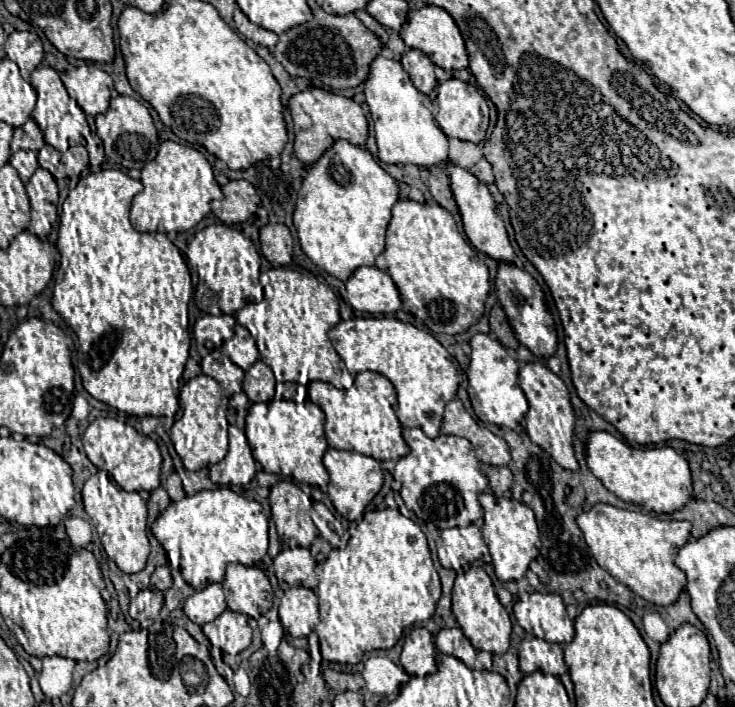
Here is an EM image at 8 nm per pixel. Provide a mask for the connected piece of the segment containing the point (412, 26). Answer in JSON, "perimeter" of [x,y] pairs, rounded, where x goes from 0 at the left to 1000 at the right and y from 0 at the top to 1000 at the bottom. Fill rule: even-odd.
{"perimeter":[[[580,7],[574,13],[563,13],[555,18],[555,27],[550,38],[544,41],[544,55],[558,66],[580,75],[590,92],[618,100],[618,98],[634,98],[637,95],[637,75],[631,66],[631,55],[618,33],[618,27],[593,7]]]}

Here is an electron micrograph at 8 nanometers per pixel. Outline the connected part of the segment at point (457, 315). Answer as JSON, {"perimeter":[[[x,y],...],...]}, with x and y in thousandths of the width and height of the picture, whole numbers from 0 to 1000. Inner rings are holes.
{"perimeter":[[[541,284],[536,290],[533,313],[525,330],[525,352],[512,366],[512,378],[533,392],[533,397],[544,412],[550,434],[561,446],[574,451],[577,460],[590,471],[610,471],[610,474],[631,471],[659,446],[659,431],[667,412],[664,378],[648,361],[642,347],[629,335],[618,307],[593,287],[571,290],[566,284]]]}

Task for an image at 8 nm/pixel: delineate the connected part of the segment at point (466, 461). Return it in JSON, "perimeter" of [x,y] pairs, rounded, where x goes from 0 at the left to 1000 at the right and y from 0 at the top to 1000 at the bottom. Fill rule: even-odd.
{"perimeter":[[[550,607],[550,624],[558,641],[539,655],[536,678],[547,683],[544,703],[550,714],[574,737],[590,740],[596,748],[631,745],[656,734],[659,723],[650,711],[650,700],[664,689],[664,678],[653,669],[653,655],[642,638],[642,629],[631,618],[599,615],[585,621],[574,607]]]}

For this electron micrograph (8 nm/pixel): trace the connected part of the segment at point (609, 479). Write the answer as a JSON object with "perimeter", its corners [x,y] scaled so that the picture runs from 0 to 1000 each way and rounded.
{"perimeter":[[[811,610],[800,618],[797,652],[803,666],[822,683],[827,694],[852,711],[873,714],[890,726],[917,726],[941,703],[941,675],[936,652],[909,629],[898,632],[860,632],[846,621]]]}

